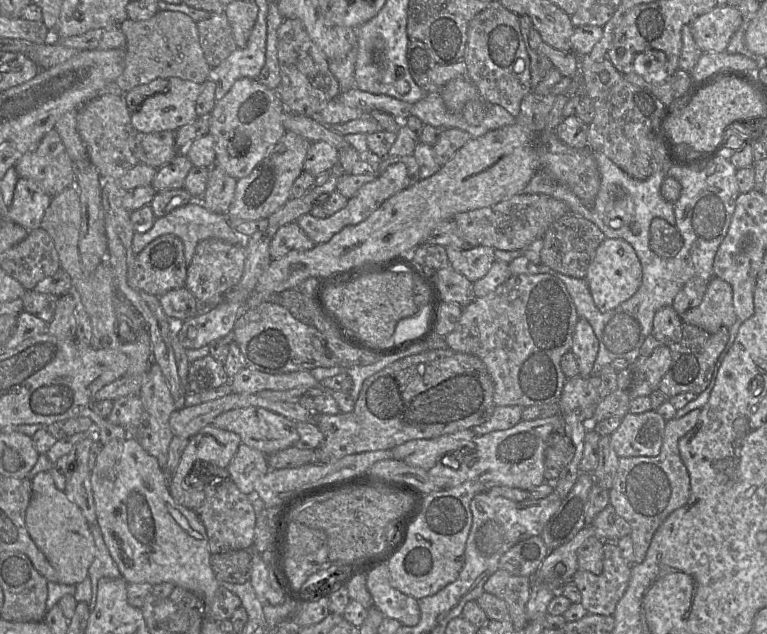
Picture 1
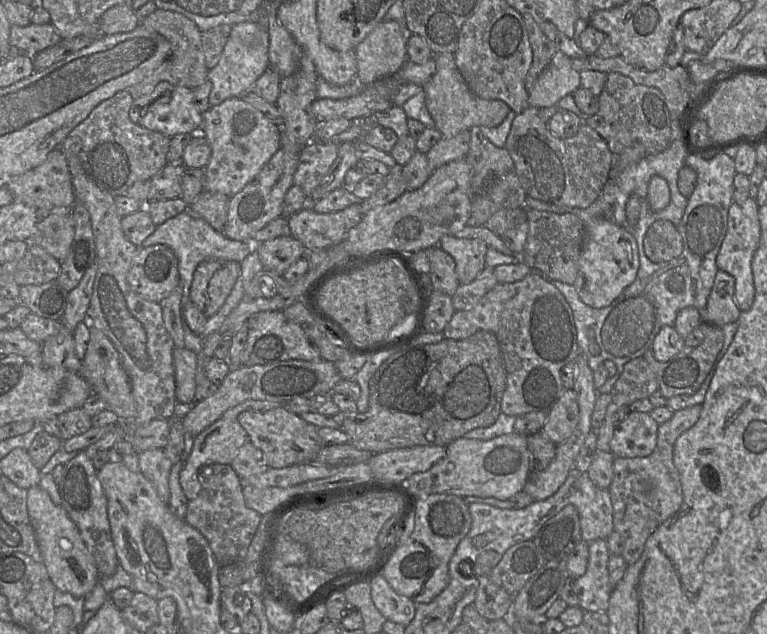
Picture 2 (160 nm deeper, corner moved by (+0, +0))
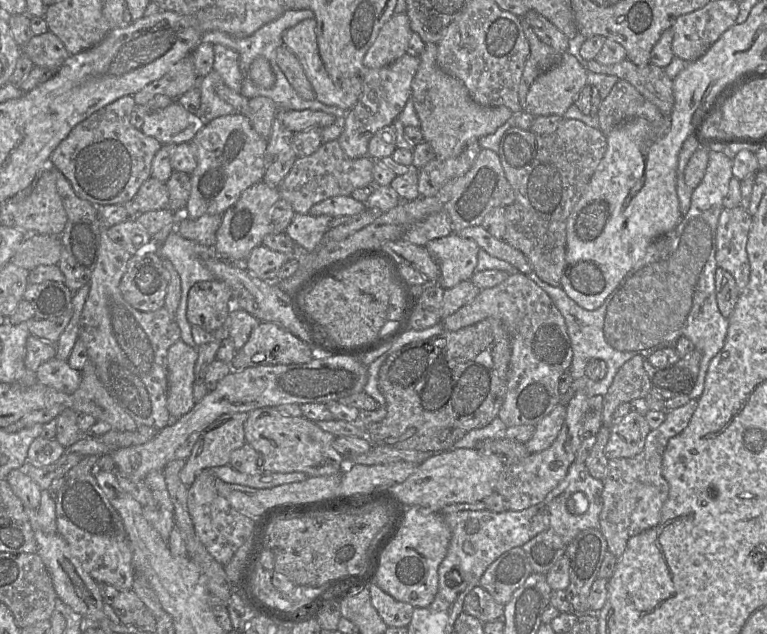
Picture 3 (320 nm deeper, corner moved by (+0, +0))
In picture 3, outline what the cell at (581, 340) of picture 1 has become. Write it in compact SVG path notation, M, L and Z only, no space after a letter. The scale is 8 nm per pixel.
M578 391L566 405L564 424L555 441L547 449L531 453L524 460L506 465L500 474L495 491L508 501L508 510L520 511L543 501L566 476L570 465L575 461L582 437L580 429L583 420L583 405L588 395L586 391Z

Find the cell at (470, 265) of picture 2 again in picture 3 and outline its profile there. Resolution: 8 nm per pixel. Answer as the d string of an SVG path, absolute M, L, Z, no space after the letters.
M452 233L429 241L425 248L440 268L437 284L444 289L471 280L476 272L480 247L474 240Z

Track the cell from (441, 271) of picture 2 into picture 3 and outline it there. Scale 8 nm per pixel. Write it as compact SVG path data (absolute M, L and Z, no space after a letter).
M397 239L386 241L377 247L390 254L401 267L410 266L419 271L426 278L428 284L437 283L440 268L425 246Z

